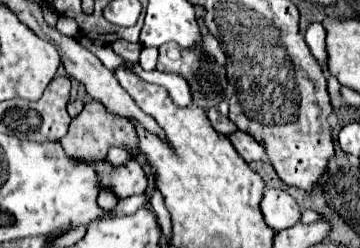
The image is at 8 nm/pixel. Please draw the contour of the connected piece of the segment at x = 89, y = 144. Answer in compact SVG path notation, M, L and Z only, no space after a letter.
M88 101L84 111L72 119L68 133L60 139L64 151L70 157L106 159L112 145L136 145L136 139L128 139L128 127L110 127L112 119L106 107L98 101Z

